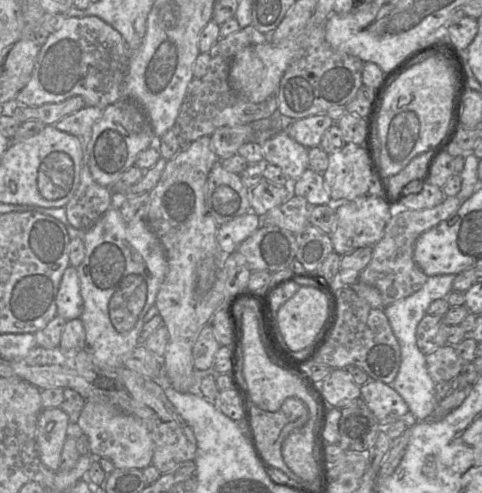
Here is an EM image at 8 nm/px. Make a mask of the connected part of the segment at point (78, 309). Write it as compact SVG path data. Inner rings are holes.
M69 265L62 276L56 296L57 316L66 321L79 318L83 313L77 267Z

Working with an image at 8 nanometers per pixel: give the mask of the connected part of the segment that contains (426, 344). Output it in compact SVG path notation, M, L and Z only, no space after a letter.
M426 314L419 322L416 330L416 343L420 351L430 354L447 344L448 326L443 316Z

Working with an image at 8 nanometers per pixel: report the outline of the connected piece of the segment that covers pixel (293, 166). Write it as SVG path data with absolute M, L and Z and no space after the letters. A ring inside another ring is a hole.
M282 130L268 138L262 144L264 160L278 166L291 180L296 181L309 168L308 150Z

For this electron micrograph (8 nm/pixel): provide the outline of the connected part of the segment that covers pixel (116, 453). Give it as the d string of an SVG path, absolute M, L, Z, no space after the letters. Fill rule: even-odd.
M86 401L77 423L89 439L94 458L109 459L115 469L144 470L152 464L154 443L147 428L138 418L121 414L104 402Z

